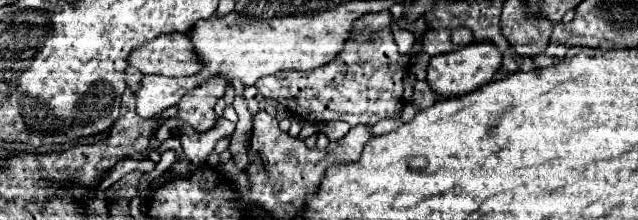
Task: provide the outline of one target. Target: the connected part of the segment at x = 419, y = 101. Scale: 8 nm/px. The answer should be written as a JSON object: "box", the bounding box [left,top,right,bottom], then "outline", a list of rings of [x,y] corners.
{"box":[413,79,437,109],"outline":[[[427,79],[417,81],[417,83],[415,83],[415,95],[413,95],[413,103],[415,103],[415,105],[419,105],[419,109],[423,109],[423,107],[433,105],[435,101],[437,101],[437,93],[435,93],[433,89],[429,89]]]}

